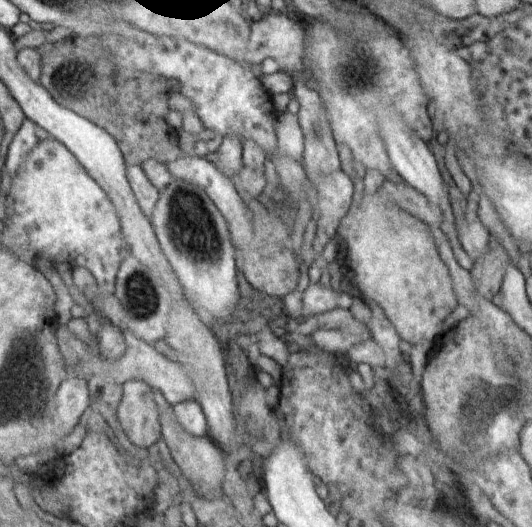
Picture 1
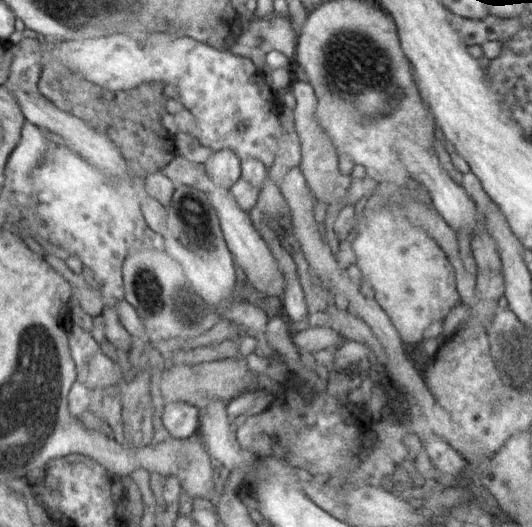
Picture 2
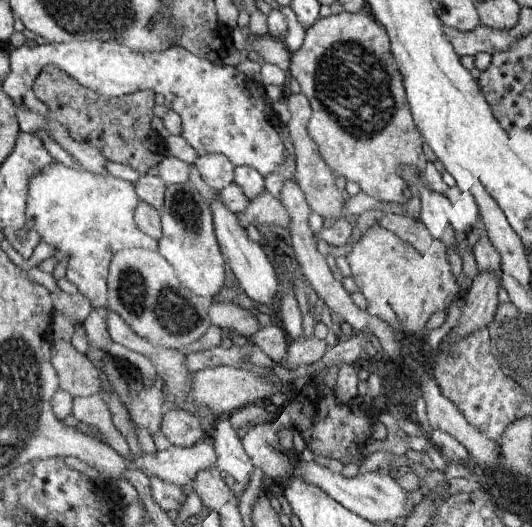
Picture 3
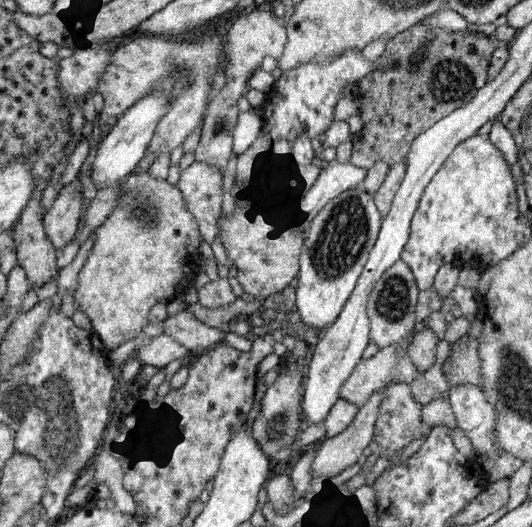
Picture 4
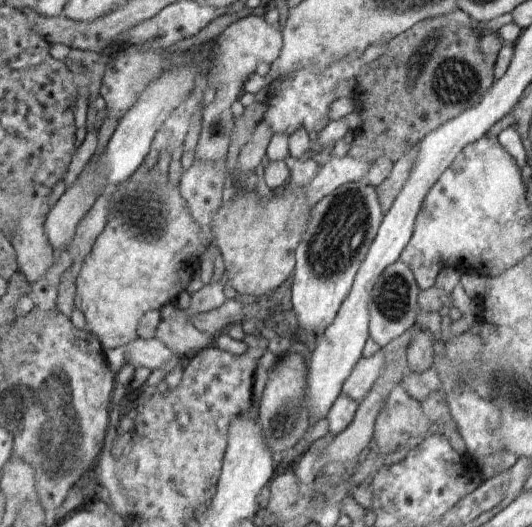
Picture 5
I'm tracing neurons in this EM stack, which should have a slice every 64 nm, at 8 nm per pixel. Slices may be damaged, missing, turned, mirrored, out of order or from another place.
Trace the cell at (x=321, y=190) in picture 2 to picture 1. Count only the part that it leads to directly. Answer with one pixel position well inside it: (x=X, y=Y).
(x=277, y=36)

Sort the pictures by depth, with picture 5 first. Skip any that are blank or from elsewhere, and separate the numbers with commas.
5, 4, 1, 2, 3

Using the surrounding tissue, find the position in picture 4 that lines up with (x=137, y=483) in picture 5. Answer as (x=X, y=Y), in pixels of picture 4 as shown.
(x=136, y=483)

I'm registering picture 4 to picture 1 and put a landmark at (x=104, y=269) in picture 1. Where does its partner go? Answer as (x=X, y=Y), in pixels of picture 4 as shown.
(x=426, y=269)

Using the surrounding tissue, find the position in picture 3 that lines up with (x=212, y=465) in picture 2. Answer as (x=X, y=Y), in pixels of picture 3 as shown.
(x=221, y=477)

